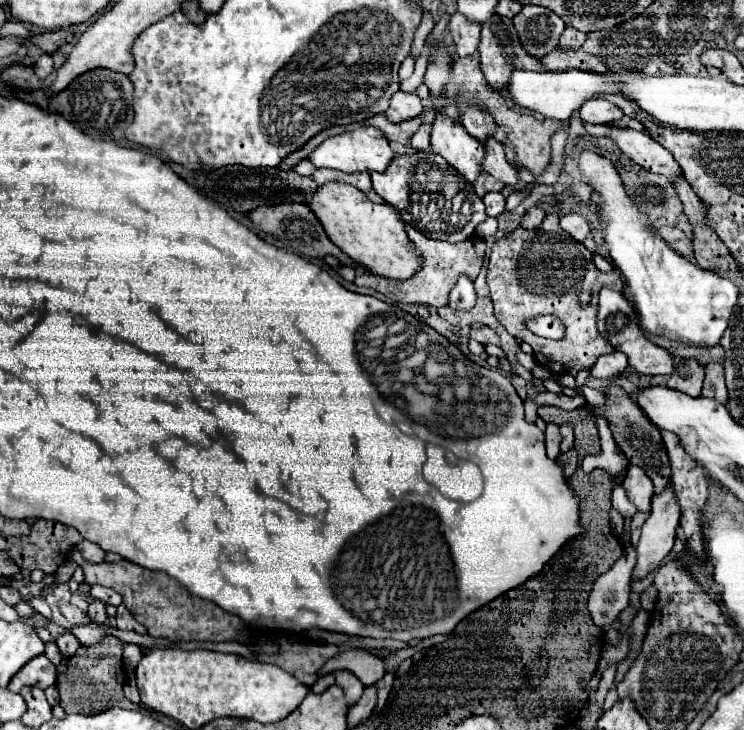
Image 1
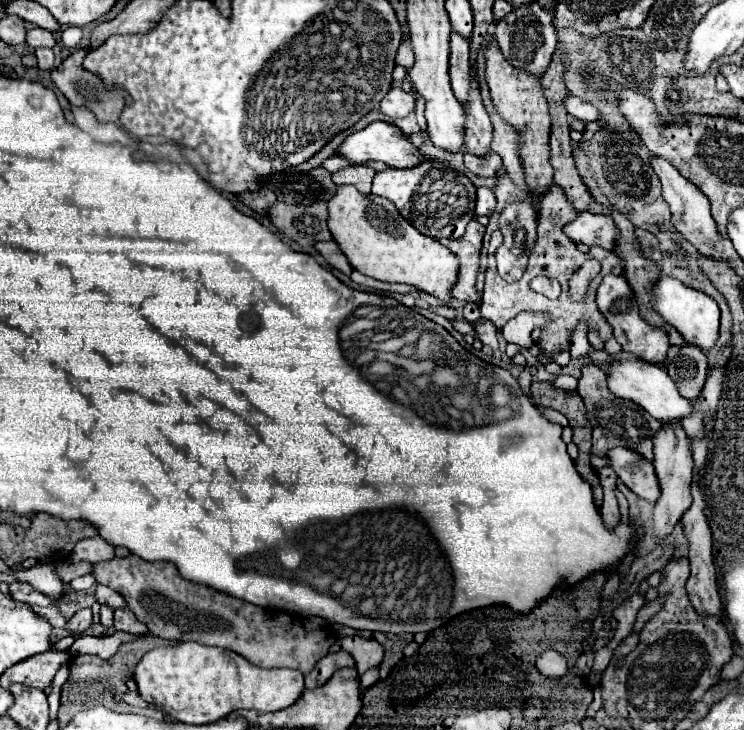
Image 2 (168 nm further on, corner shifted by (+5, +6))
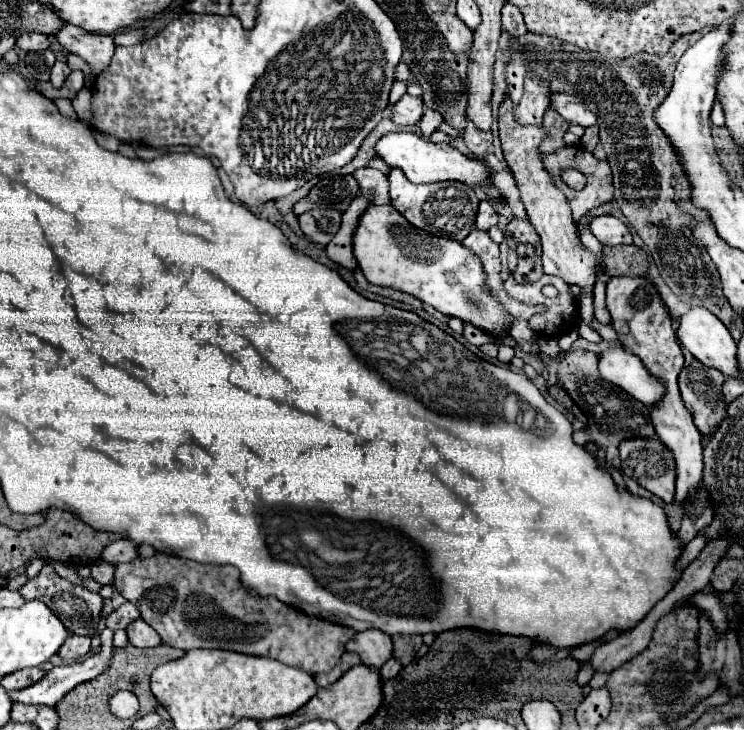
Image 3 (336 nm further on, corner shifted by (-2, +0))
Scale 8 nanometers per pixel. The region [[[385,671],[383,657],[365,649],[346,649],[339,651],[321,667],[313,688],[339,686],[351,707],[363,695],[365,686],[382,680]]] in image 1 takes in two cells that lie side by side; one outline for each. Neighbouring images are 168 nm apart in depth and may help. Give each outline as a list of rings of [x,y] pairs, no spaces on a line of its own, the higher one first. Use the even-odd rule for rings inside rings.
[[[365,649],[339,651],[321,667],[318,677],[335,672],[335,670],[350,670],[364,686],[375,685],[385,677],[386,673],[383,657],[375,656],[374,653]]]
[[[335,670],[335,672],[318,677],[315,684],[313,684],[313,688],[329,688],[329,686],[333,685],[339,686],[344,690],[345,699],[349,707],[359,700],[365,688],[361,680],[350,670]]]

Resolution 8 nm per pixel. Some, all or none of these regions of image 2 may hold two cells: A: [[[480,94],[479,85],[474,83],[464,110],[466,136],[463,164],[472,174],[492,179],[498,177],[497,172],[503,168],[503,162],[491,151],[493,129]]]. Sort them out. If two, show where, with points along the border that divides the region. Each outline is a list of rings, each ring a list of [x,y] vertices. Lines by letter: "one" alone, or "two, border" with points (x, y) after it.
A: two, border (465, 151), (479, 156), (484, 156), (491, 152)

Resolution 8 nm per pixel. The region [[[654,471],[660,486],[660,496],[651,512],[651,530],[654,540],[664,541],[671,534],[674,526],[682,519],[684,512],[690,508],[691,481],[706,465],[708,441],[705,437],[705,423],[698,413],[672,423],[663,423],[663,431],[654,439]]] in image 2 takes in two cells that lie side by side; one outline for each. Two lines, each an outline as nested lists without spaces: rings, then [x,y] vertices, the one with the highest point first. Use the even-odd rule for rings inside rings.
[[[698,413],[688,419],[681,419],[679,423],[690,439],[693,463],[695,463],[694,474],[697,474],[705,467],[707,453],[709,453],[704,417]]]
[[[679,421],[663,423],[663,431],[654,439],[654,471],[660,486],[660,496],[651,512],[651,530],[654,540],[664,541],[671,534],[674,526],[682,519],[684,512],[690,508],[691,481],[694,479],[695,463],[693,463],[691,443]]]

